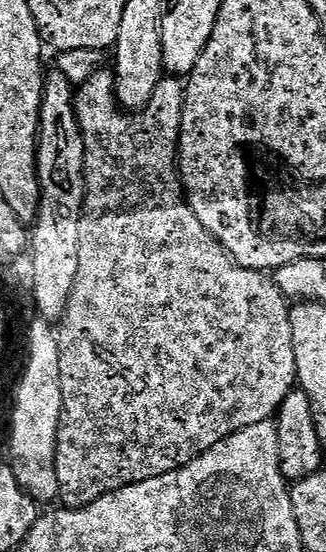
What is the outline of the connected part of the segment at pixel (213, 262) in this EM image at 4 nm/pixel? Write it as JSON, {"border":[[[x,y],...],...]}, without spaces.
{"border":[[[100,68],[96,70],[89,80],[78,87],[75,96],[75,115],[79,121],[79,126],[83,129],[83,143],[85,144],[85,180],[87,181],[87,195],[83,205],[83,215],[81,216],[81,264],[77,264],[77,280],[73,284],[73,292],[67,305],[67,313],[61,319],[61,325],[57,330],[59,339],[59,355],[61,356],[61,420],[59,421],[59,431],[57,432],[57,452],[55,453],[55,467],[57,468],[57,488],[59,489],[58,501],[68,510],[82,510],[96,502],[101,496],[112,494],[114,490],[120,490],[126,486],[135,486],[145,480],[160,478],[166,474],[173,474],[183,466],[188,466],[193,460],[200,458],[213,444],[221,444],[229,436],[249,428],[253,424],[261,424],[274,419],[279,412],[279,406],[289,396],[291,391],[296,389],[297,383],[295,373],[297,372],[297,360],[293,356],[293,334],[291,332],[291,306],[288,299],[284,298],[282,292],[274,281],[262,270],[250,270],[233,260],[231,253],[217,241],[210,232],[203,227],[201,220],[193,212],[193,208],[187,203],[187,195],[183,189],[183,180],[179,177],[179,133],[183,123],[183,109],[185,108],[185,96],[187,95],[184,83],[178,77],[167,76],[157,84],[149,104],[144,110],[138,112],[128,112],[119,104],[119,99],[115,97],[115,75],[110,69]]]}

